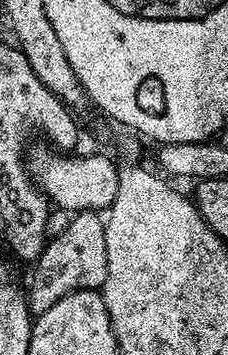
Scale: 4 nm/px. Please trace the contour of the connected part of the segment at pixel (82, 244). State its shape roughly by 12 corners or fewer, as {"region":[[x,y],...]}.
{"region":[[77,212],[26,281],[38,314],[105,282],[104,217]]}

